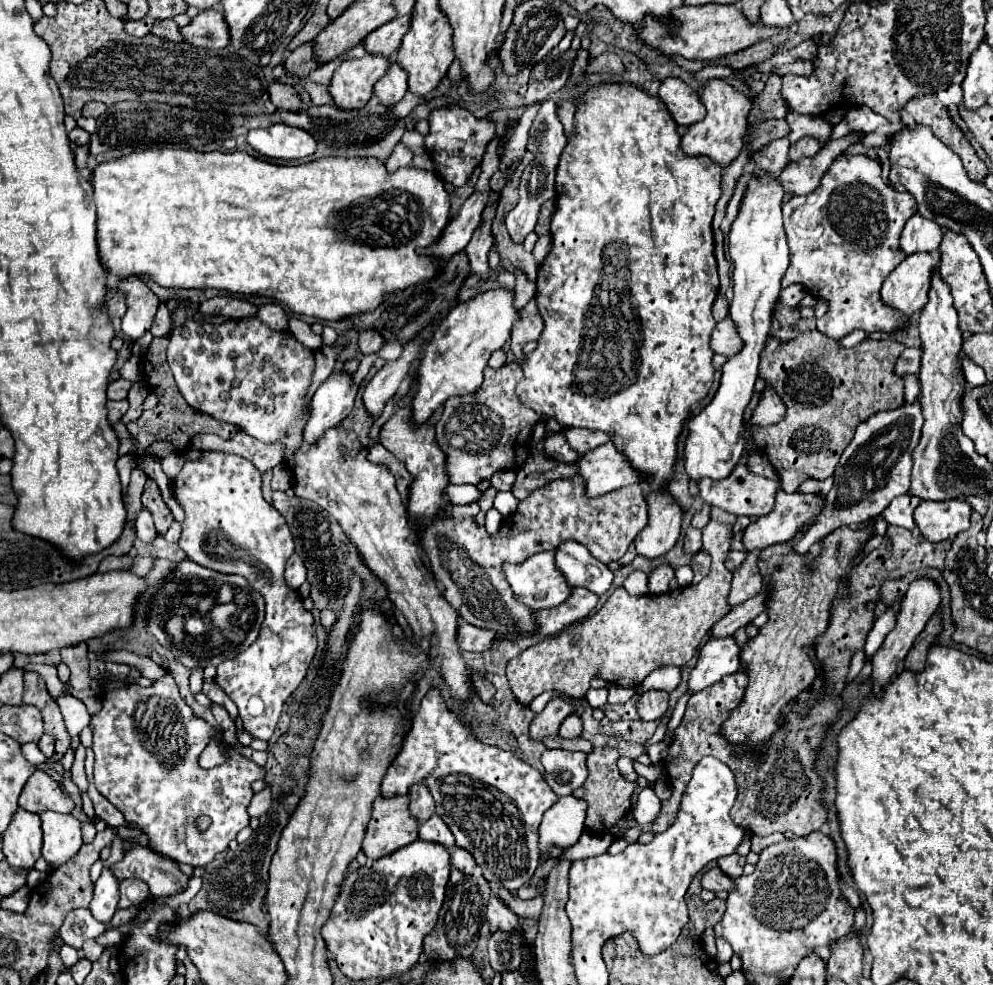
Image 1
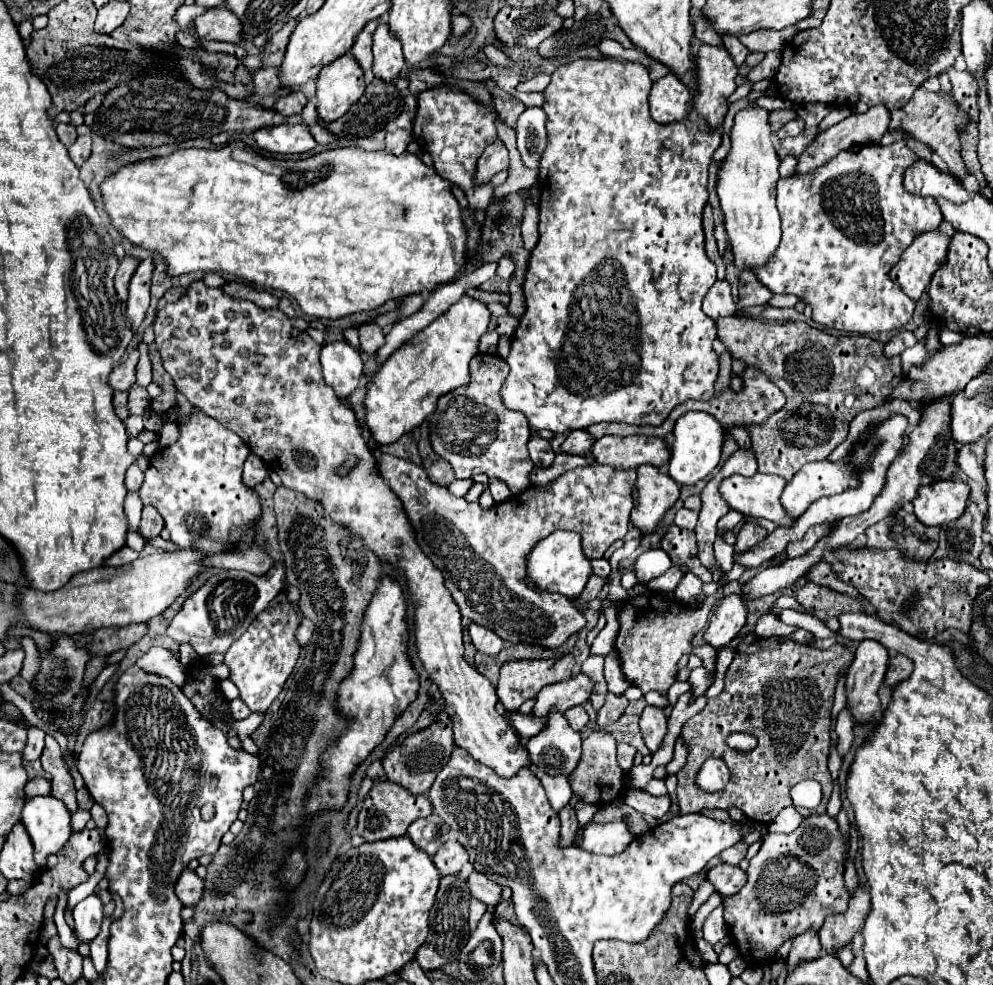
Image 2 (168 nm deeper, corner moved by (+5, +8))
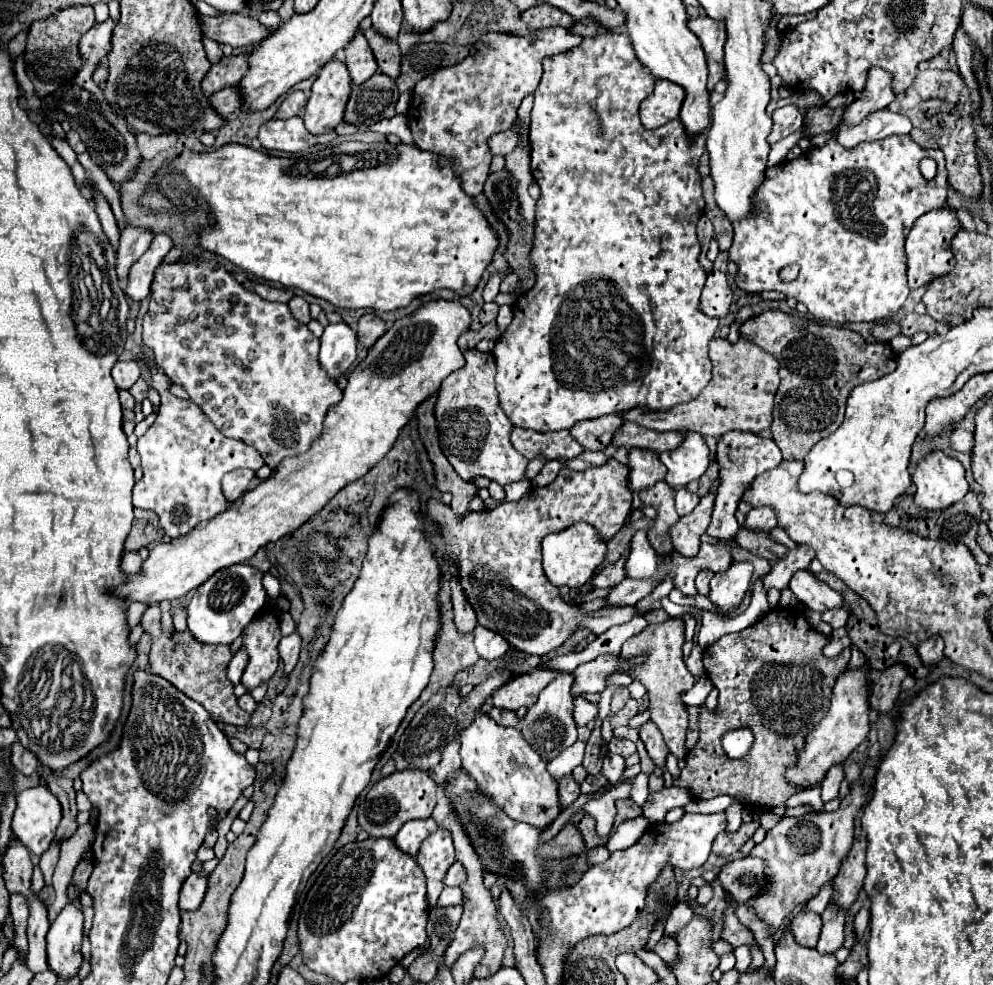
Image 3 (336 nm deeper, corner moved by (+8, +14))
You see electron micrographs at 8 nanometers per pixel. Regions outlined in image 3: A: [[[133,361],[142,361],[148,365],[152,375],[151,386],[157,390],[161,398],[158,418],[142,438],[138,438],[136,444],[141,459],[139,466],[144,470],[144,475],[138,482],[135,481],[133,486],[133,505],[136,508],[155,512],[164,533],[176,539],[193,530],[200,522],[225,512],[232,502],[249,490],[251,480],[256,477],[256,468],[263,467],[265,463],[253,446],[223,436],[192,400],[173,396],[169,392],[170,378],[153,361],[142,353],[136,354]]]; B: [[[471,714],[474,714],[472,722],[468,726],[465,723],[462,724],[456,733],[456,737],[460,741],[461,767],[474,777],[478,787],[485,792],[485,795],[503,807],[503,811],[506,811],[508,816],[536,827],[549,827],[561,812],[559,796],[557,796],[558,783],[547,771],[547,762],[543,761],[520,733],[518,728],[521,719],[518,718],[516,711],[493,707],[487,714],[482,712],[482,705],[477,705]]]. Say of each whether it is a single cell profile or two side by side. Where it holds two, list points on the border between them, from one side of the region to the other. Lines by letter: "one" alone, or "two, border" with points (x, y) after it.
A: two, border (255, 468), (239, 467), (232, 469), (222, 478), (223, 493), (231, 502)
B: two, border (489, 712), (496, 722), (517, 728)

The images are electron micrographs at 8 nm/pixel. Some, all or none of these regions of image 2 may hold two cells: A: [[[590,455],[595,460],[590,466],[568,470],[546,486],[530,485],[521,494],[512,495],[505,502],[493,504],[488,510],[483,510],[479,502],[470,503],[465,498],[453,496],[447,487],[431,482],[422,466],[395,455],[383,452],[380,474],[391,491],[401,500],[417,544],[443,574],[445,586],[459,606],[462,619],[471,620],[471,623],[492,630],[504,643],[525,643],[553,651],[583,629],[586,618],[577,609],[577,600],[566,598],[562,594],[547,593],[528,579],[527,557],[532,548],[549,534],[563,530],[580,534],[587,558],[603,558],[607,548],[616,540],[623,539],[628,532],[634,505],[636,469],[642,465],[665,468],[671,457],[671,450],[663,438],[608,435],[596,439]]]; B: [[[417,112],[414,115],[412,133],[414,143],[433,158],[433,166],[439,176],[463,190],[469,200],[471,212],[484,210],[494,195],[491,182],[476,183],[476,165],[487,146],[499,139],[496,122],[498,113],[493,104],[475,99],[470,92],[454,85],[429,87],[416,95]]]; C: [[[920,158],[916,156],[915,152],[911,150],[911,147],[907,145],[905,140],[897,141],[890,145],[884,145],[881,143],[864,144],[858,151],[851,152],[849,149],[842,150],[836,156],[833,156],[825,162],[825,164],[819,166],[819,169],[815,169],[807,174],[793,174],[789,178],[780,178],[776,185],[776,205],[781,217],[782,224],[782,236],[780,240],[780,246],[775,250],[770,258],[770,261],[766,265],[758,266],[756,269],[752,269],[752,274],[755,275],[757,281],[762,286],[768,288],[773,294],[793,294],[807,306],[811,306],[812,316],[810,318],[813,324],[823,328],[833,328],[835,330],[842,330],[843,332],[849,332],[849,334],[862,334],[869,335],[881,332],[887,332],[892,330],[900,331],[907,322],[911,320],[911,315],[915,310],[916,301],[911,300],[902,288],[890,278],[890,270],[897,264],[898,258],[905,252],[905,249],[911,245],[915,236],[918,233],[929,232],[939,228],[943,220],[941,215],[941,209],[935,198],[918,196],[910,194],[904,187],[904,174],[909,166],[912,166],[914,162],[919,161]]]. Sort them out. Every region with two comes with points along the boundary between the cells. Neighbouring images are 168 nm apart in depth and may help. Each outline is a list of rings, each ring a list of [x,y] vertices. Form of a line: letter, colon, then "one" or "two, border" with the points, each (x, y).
A: two, border (595, 463), (605, 464), (612, 468), (635, 469)
B: one
C: one

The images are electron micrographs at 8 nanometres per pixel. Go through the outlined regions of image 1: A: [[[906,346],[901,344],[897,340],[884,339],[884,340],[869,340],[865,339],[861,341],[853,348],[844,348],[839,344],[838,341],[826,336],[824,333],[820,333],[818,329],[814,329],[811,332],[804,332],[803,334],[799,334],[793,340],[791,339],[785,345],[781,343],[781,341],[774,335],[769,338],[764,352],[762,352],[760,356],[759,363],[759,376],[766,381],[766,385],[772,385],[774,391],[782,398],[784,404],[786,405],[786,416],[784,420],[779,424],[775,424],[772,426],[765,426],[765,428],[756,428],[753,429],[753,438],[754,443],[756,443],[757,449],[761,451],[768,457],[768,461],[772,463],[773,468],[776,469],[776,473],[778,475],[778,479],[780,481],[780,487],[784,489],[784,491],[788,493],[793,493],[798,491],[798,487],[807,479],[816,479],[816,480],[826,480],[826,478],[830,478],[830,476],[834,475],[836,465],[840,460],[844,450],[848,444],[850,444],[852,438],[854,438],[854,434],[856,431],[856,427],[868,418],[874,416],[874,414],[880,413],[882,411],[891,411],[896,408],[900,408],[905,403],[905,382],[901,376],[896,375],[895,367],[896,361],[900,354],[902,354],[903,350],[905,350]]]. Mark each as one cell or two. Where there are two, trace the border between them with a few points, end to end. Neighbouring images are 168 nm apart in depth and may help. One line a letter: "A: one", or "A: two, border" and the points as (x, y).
A: one

